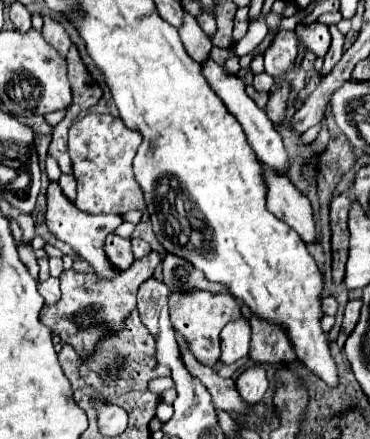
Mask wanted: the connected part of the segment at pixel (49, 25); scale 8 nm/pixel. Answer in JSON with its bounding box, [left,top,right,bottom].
[42,16,70,54]

